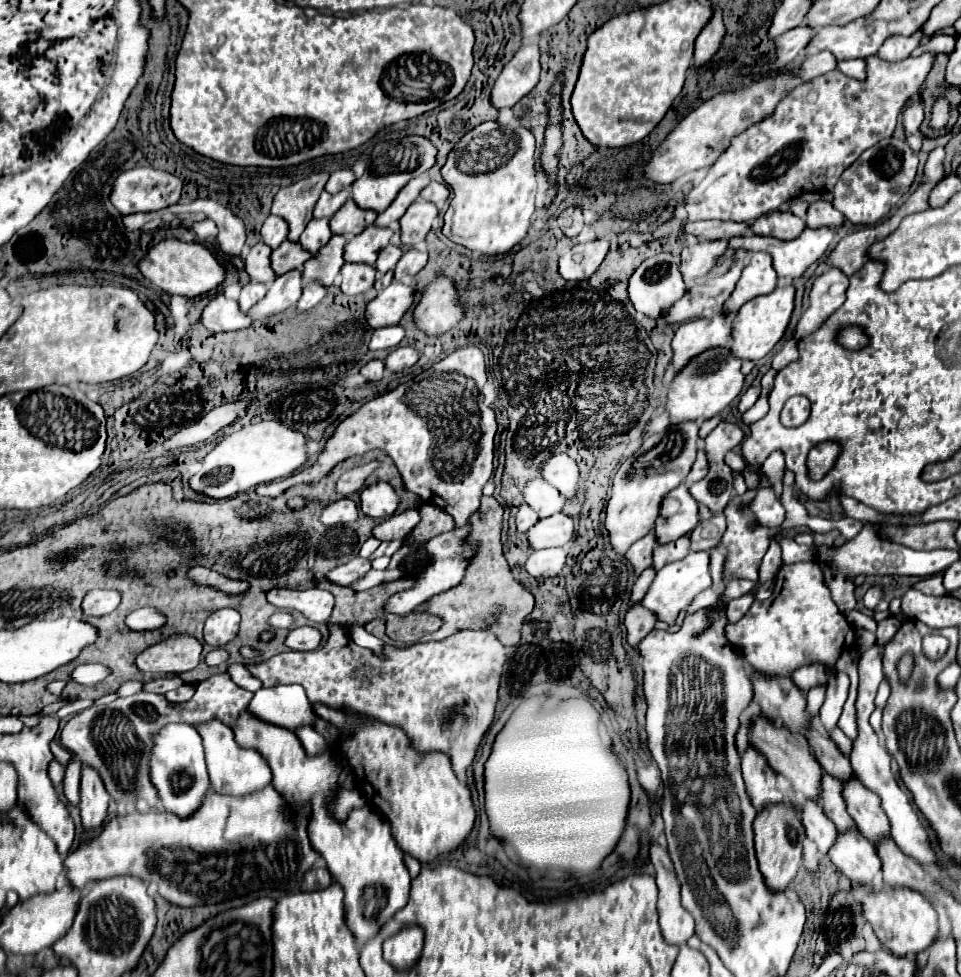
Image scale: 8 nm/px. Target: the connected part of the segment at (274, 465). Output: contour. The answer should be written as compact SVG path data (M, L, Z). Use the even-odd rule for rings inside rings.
M267 420L251 426L243 426L241 430L225 436L205 458L201 470L189 478L189 488L205 494L215 500L231 498L239 492L245 492L263 482L273 482L277 478L287 478L297 472L305 460L305 436L295 432L281 422Z

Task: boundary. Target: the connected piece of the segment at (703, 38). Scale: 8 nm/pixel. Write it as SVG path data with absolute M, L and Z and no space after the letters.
M717 8L711 16L711 20L705 24L705 28L701 30L701 34L695 40L695 58L697 64L707 62L719 48L721 48L721 40L725 34L725 26L721 20L721 10Z

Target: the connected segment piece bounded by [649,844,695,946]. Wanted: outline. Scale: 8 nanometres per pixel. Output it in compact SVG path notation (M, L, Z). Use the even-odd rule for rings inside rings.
M653 844L651 846L651 862L655 866L655 880L659 886L659 926L661 934L669 944L683 946L695 932L693 918L687 914L685 908L681 908L681 896L679 896L679 880L673 870L673 862L667 854L667 848Z

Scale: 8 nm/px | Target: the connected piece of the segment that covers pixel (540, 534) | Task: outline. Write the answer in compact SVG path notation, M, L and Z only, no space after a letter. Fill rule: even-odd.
M559 513L540 519L526 534L533 552L561 548L567 555L575 537L575 524L571 517Z

